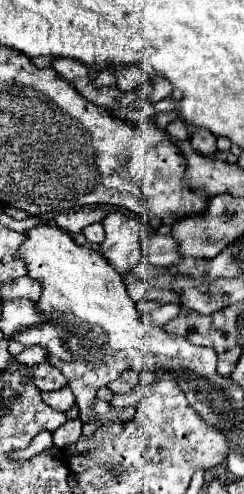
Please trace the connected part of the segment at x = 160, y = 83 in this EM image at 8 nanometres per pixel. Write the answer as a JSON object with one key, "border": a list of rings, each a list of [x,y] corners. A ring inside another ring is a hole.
{"border":[[[158,75],[150,77],[150,83],[152,83],[152,93],[148,95],[148,101],[150,101],[150,103],[156,103],[156,101],[160,101],[160,99],[166,99],[166,97],[172,93],[170,83],[166,83],[166,79],[162,79],[162,77],[158,77]]]}

